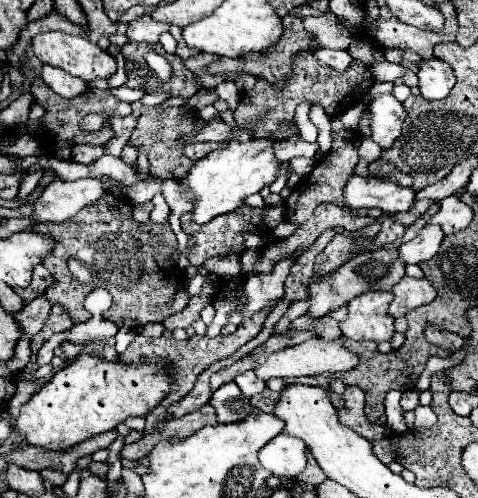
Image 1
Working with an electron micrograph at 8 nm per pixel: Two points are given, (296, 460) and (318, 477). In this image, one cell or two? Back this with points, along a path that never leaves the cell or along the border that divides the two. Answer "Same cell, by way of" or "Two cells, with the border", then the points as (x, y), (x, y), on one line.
Two cells, with the border (295, 479), (306, 469), (306, 466), (308, 465), (308, 452)

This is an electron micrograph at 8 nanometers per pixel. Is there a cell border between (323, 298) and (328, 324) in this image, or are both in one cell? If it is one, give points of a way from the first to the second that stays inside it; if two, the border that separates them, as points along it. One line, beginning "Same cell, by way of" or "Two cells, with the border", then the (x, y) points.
Two cells, with the border (308, 313), (314, 318), (320, 318), (320, 316), (324, 316), (328, 312), (333, 312), (343, 305), (347, 305)

